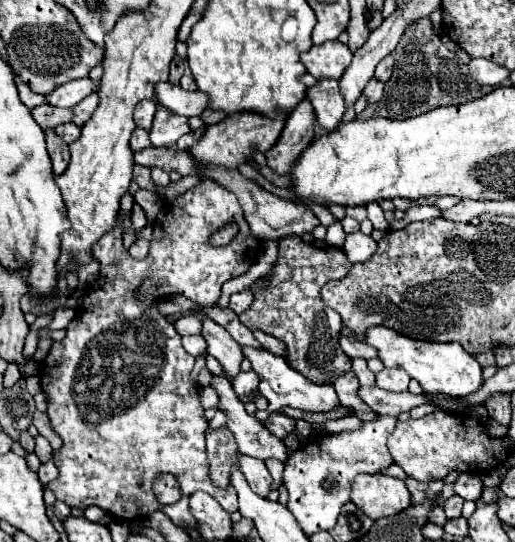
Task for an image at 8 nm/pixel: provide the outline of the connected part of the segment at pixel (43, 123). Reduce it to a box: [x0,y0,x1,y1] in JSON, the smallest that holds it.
[30,104,72,128]

